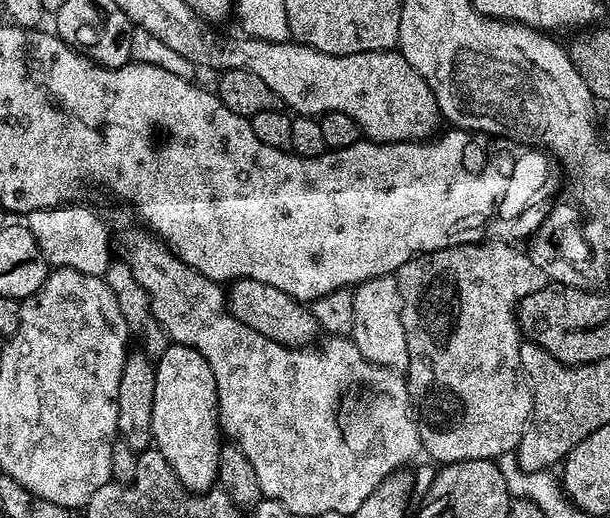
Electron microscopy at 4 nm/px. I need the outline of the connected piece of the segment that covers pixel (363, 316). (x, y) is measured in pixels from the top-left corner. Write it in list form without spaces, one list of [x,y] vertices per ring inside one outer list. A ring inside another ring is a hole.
[[[394,276],[374,277],[354,286],[353,331],[350,340],[354,341],[357,351],[361,351],[361,355],[365,355],[365,359],[369,359],[386,369],[406,370],[409,363],[409,347],[405,343],[405,327],[401,323],[401,315],[399,314],[399,288]]]

